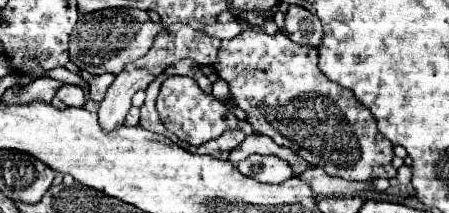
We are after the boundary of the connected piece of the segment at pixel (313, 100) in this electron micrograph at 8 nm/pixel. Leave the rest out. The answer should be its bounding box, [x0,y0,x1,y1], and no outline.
[213,31,397,181]

